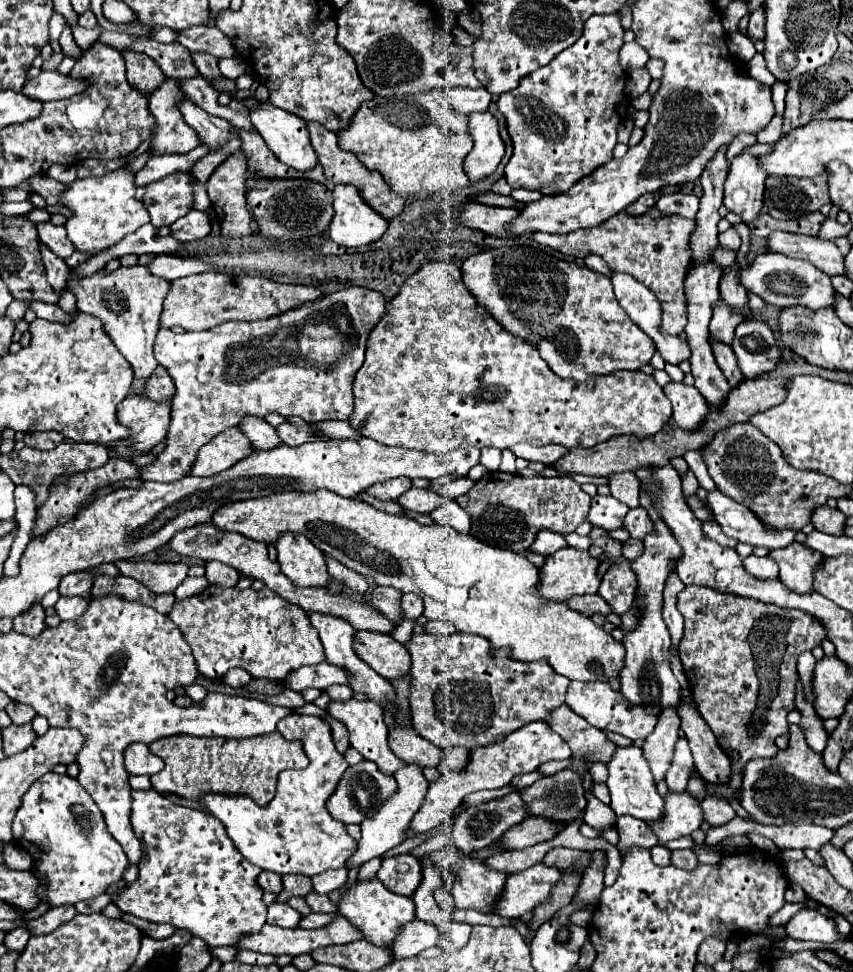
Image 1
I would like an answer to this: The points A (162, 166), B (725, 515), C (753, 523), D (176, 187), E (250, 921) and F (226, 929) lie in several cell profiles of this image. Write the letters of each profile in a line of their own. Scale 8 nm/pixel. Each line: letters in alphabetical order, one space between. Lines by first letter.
A
B C
D
E F

